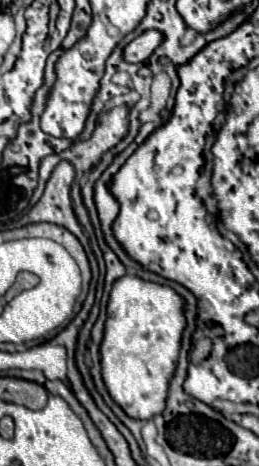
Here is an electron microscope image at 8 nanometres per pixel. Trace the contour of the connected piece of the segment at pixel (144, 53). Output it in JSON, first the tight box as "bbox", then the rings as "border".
{"bbox":[124,30,164,62],"border":[[[158,30],[142,32],[138,38],[134,38],[124,48],[124,60],[126,62],[146,62],[162,42],[164,42],[162,32],[158,32]]]}

